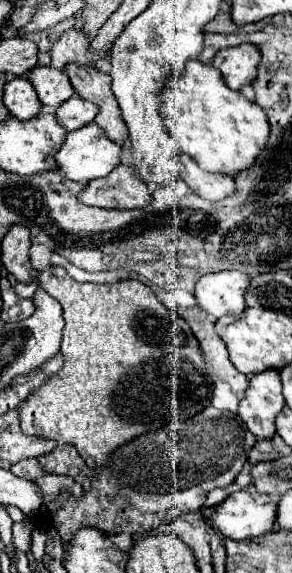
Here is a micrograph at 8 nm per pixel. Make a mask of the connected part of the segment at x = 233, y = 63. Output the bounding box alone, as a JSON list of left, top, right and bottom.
[213,43,261,89]

